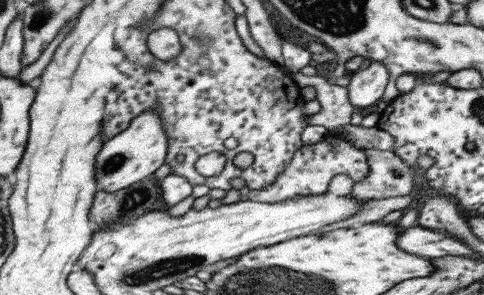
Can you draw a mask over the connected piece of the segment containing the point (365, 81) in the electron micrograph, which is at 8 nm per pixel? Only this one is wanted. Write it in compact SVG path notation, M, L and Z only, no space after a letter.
M371 60L367 68L349 74L347 101L357 108L376 104L388 81L388 70L383 62Z

